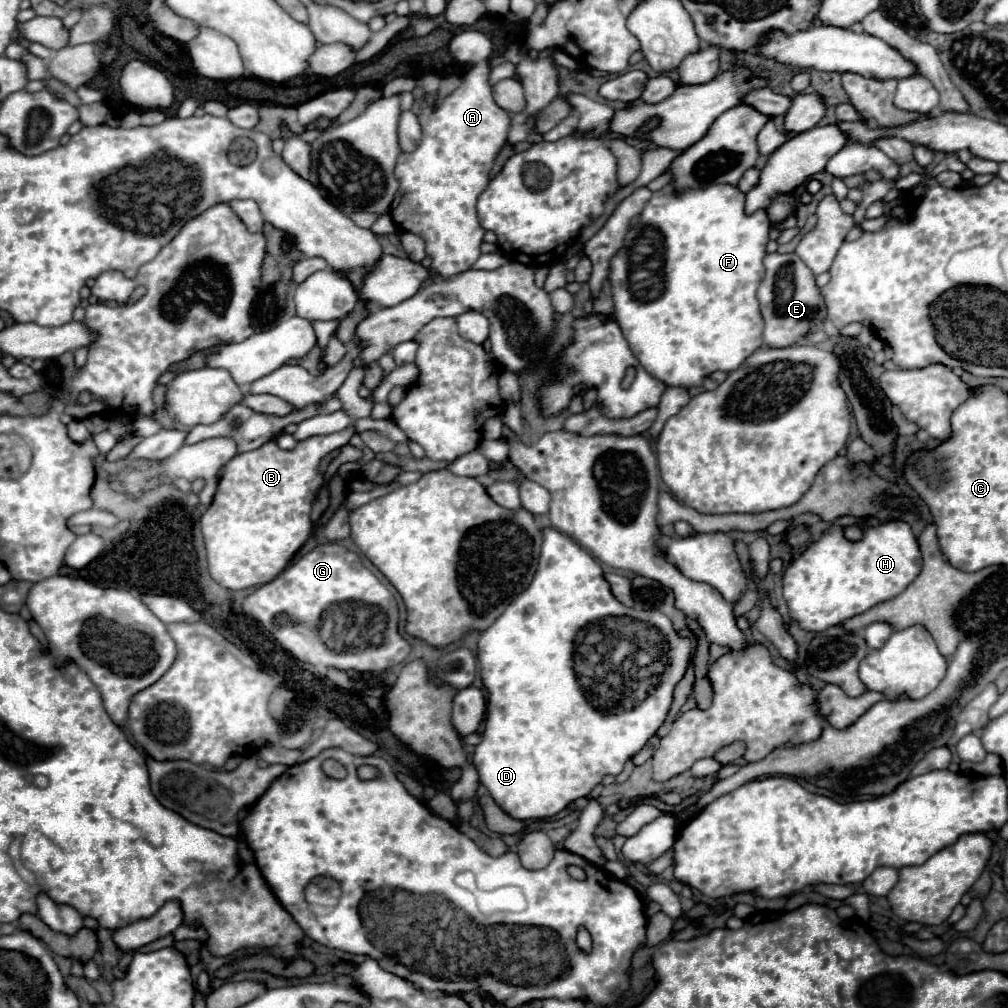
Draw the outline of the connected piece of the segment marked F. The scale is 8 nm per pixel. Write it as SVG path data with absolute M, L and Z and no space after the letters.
M668 184L662 190L652 194L652 198L646 202L646 206L640 214L640 222L628 232L624 248L610 262L610 282L612 282L616 322L622 328L622 334L626 336L630 350L634 352L634 356L638 356L640 364L644 366L644 370L648 374L662 380L666 386L682 386L682 388L700 386L704 376L708 376L710 372L714 372L714 370L732 372L746 360L746 356L750 356L754 350L758 350L762 346L762 326L764 326L764 322L762 322L762 316L760 316L758 300L756 300L756 288L758 288L758 284L764 276L762 258L766 256L766 242L770 240L768 238L770 228L772 228L772 224L770 224L764 210L758 210L750 216L744 214L744 194L736 186L716 184L716 186L704 188L704 190L700 188L700 190L688 190L684 194L674 194L672 186Z

